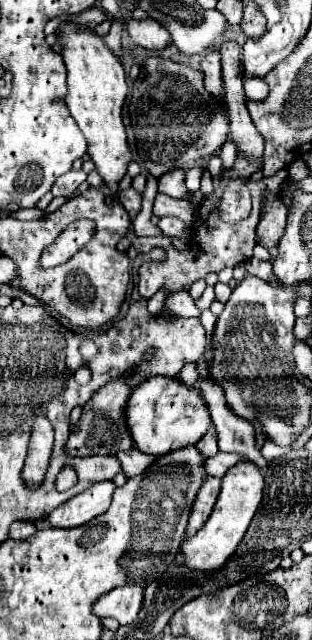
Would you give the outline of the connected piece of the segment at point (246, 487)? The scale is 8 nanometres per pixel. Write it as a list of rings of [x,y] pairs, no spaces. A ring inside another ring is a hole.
[[[242,461],[234,465],[224,477],[222,477],[222,491],[214,505],[214,511],[210,519],[198,529],[194,537],[186,537],[180,553],[184,555],[184,565],[194,571],[214,571],[222,569],[222,565],[232,557],[234,549],[242,541],[260,501],[262,501],[262,489],[264,489],[264,477],[260,469],[252,461]]]

